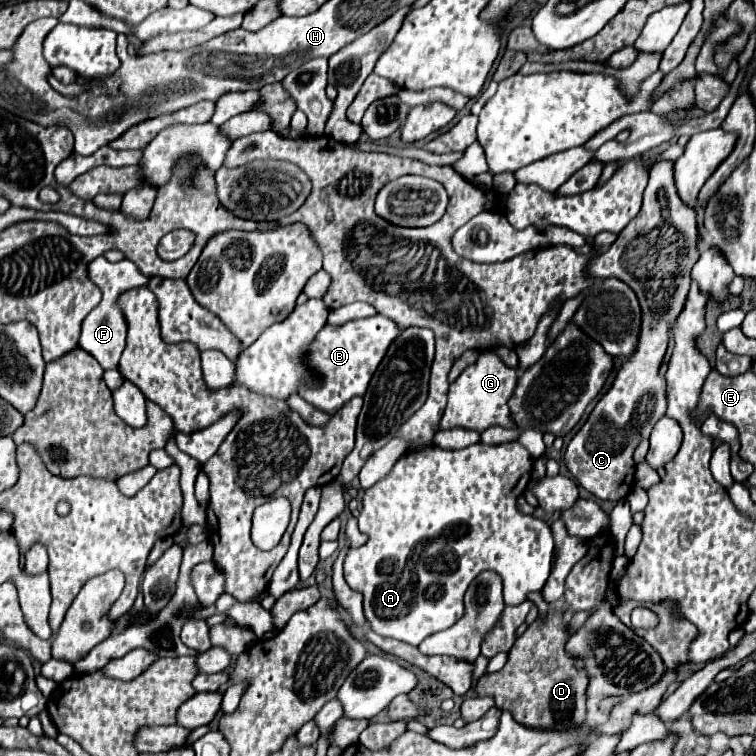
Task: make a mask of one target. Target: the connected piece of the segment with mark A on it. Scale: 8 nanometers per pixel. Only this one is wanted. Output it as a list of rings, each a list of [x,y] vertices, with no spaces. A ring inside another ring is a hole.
[[[509,441],[509,443],[501,443],[501,445],[473,443],[473,445],[469,445],[465,449],[459,449],[459,451],[445,451],[445,449],[439,449],[439,447],[431,445],[431,447],[425,447],[425,449],[417,451],[417,453],[405,453],[395,463],[393,471],[385,479],[381,479],[379,483],[375,483],[371,489],[367,489],[363,493],[363,509],[361,509],[361,515],[359,515],[359,531],[367,533],[369,541],[359,549],[349,549],[349,553],[345,557],[345,579],[347,579],[349,587],[363,593],[363,597],[365,597],[365,601],[363,601],[365,617],[367,617],[371,629],[377,635],[393,637],[393,639],[399,639],[399,641],[405,641],[405,643],[411,643],[411,645],[419,645],[425,637],[451,627],[455,621],[463,617],[463,609],[465,609],[463,595],[465,595],[469,583],[485,569],[493,570],[501,575],[501,579],[503,579],[503,595],[505,595],[507,605],[517,605],[517,603],[527,599],[527,593],[541,591],[541,587],[545,585],[545,581],[549,577],[549,571],[551,571],[551,555],[553,555],[551,529],[543,519],[523,515],[515,507],[517,497],[525,491],[525,487],[527,487],[527,483],[531,479],[531,465],[533,465],[531,455],[517,441]],[[405,567],[413,567],[411,569],[413,573],[411,573],[409,581],[403,575]]]

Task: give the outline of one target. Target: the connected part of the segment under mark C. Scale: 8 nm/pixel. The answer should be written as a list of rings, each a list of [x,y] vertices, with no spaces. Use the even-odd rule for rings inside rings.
[[[657,161],[649,171],[649,183],[643,195],[639,215],[619,233],[617,241],[587,265],[591,277],[617,277],[625,281],[639,297],[643,309],[641,335],[635,355],[619,369],[613,387],[601,397],[585,425],[575,433],[565,451],[565,465],[573,479],[599,499],[619,501],[637,483],[643,489],[657,485],[661,479],[647,463],[633,463],[635,447],[651,435],[655,423],[665,415],[665,379],[659,377],[659,365],[667,349],[669,327],[683,309],[691,267],[697,261],[697,221],[695,211],[685,205],[673,183],[673,163]]]

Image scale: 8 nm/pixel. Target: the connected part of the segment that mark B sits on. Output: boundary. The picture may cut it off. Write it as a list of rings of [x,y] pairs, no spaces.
[[[373,315],[367,319],[355,319],[349,321],[345,325],[325,325],[319,335],[315,337],[313,345],[309,347],[309,355],[307,355],[307,365],[321,373],[325,377],[325,383],[319,389],[307,389],[301,387],[299,395],[311,403],[315,409],[327,413],[327,415],[335,415],[349,399],[353,397],[363,397],[367,391],[367,385],[377,369],[377,365],[381,363],[387,347],[391,345],[391,341],[399,335],[399,327],[397,323],[389,321],[383,315]]]

